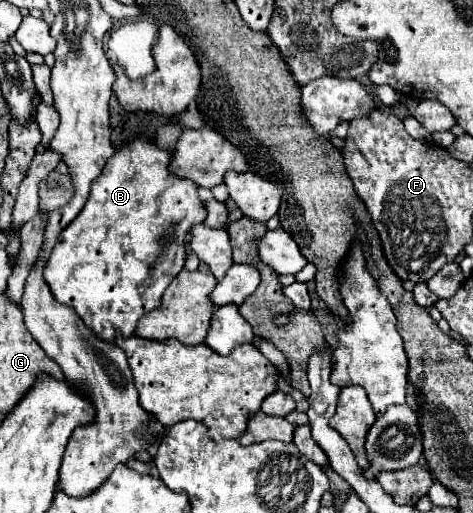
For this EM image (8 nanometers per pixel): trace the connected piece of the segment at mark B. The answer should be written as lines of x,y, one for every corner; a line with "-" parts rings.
139,138
139,140
135,140
135,142
131,142
131,144
123,146
123,148
119,148
119,150
115,152
115,156
109,158
109,162
107,162
103,174
93,182
89,200
87,200
87,204
83,206
83,210
81,210
81,212
77,214
77,218
59,234
59,242
53,246
51,258
49,258
47,264
45,264
45,276
43,276
43,278
45,278
45,282
47,282
49,290
51,290
51,294
55,296
55,300
57,300
59,304
65,304
65,306
75,308
77,314
85,320
85,324
91,326
91,328
99,334
99,338
103,338
103,340
107,340
107,342
113,342
117,332
121,332
123,336
133,336
139,318
161,306
161,296
163,296
165,288
167,288
167,286
171,284
171,280
183,270
183,264
185,264
183,240
185,240
185,236
189,234
189,228
191,228
195,222
203,222
203,218
207,216
207,210
203,210
203,200
201,200
199,194
197,194
199,188
197,188
195,184
187,182
187,180
175,178
175,176
167,170
169,158
171,158
171,154
169,154
167,150
157,148
153,142
149,142
149,140
145,140
145,138

